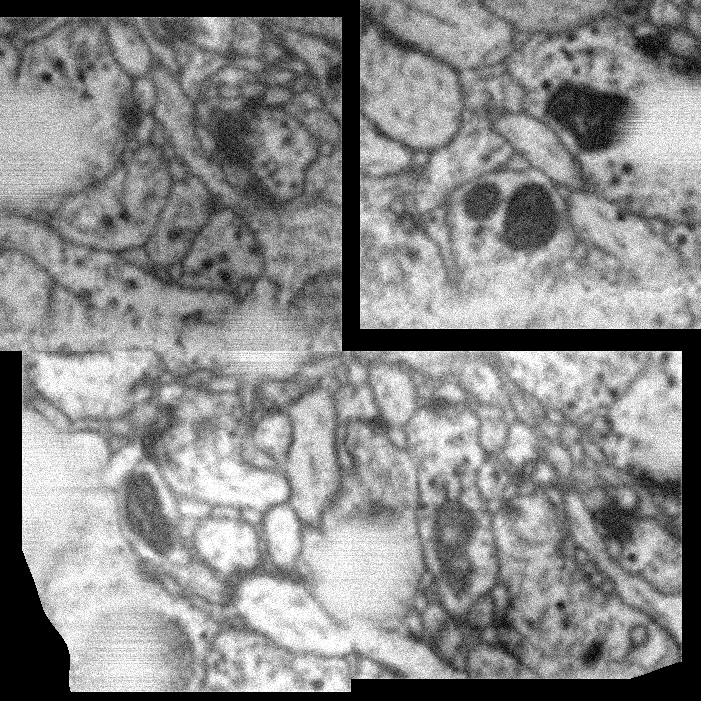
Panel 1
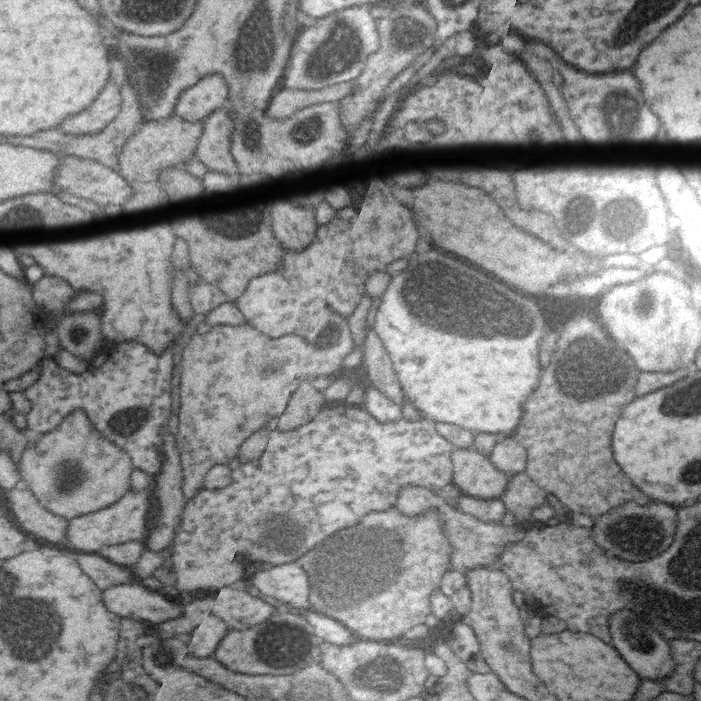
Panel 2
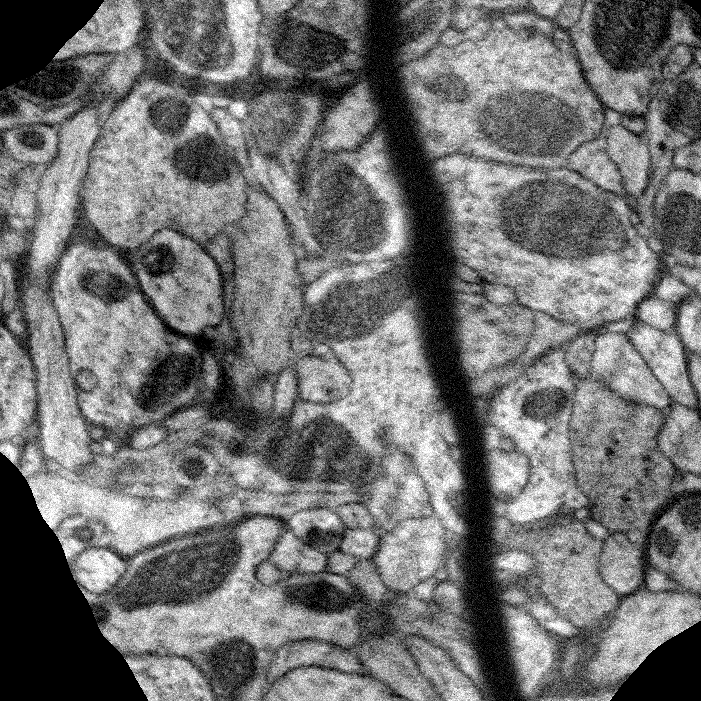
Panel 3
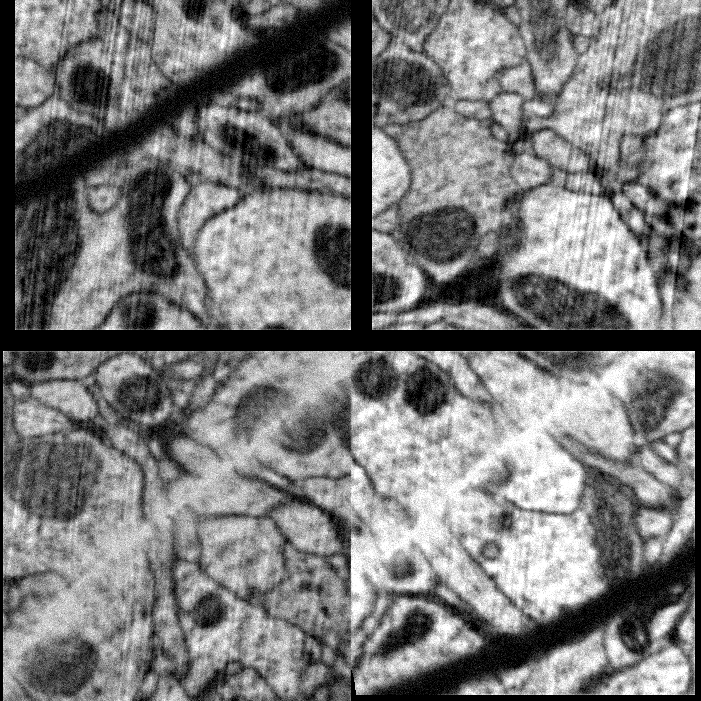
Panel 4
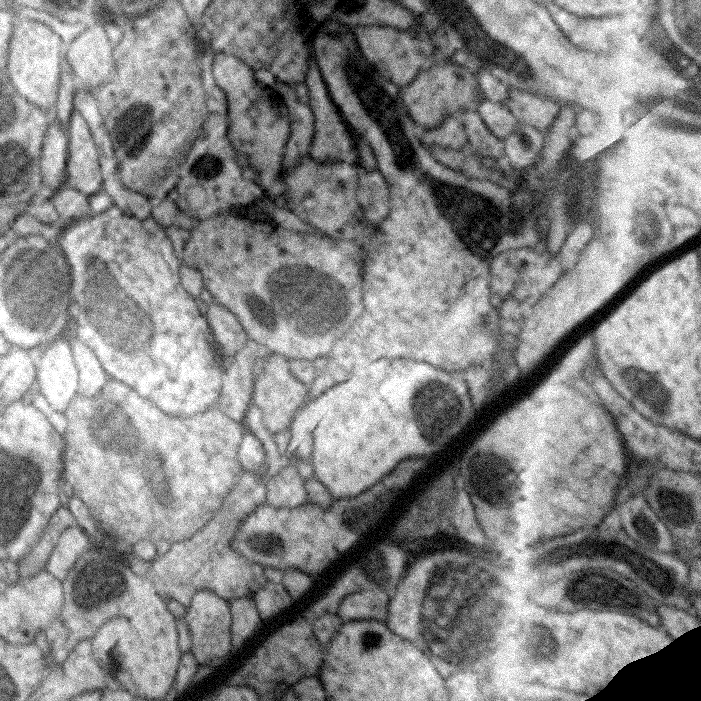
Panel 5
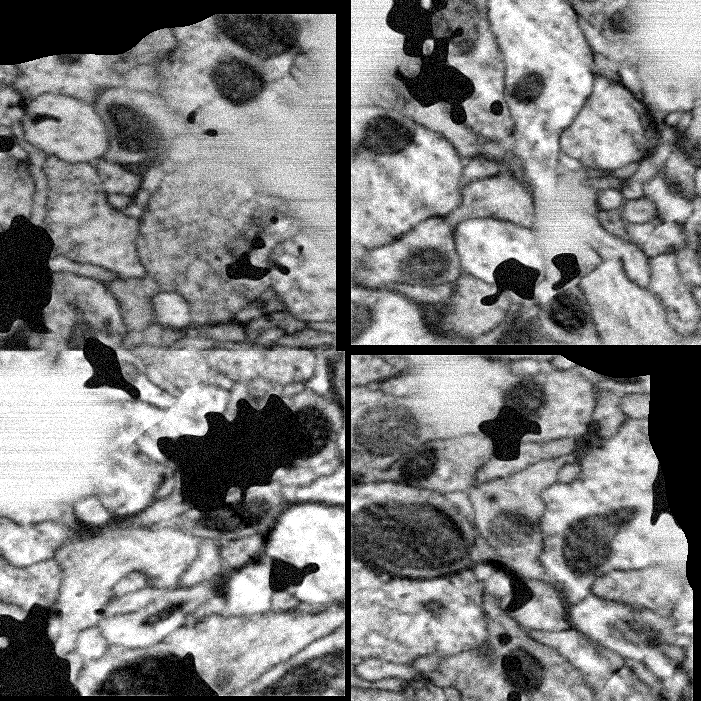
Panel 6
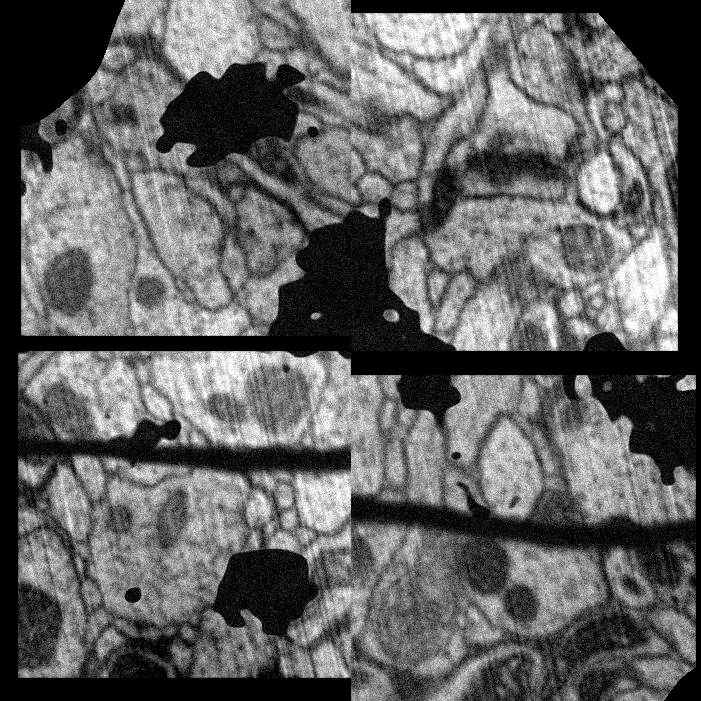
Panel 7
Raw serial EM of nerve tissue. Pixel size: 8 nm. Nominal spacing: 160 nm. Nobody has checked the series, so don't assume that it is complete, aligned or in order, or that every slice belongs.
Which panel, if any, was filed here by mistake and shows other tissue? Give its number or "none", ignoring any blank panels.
1

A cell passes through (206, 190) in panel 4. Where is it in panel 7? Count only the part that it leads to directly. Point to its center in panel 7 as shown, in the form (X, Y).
(446, 76)

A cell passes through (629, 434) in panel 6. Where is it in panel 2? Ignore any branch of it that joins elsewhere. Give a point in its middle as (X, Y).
(24, 649)

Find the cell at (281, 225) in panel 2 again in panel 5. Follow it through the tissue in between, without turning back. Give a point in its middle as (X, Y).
(526, 275)

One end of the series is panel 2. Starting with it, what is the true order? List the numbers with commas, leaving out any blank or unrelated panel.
2, 4, 3, 5, 7, 6

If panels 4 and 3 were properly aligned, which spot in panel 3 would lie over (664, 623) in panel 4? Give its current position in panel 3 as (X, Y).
(127, 532)

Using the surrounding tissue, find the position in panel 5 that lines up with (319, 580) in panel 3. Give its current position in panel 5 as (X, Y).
(540, 103)

